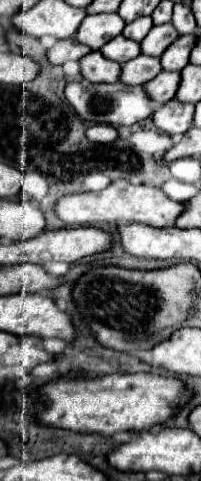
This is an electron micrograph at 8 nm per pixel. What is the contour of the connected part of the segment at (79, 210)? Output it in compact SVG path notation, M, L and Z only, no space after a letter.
M117 179L109 183L103 191L95 193L75 193L63 195L53 205L55 215L65 225L99 225L99 223L145 223L151 227L173 227L175 217L183 213L183 203L171 201L161 189L131 185L125 179Z

